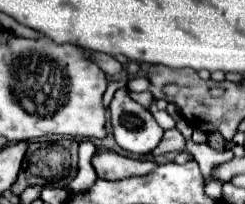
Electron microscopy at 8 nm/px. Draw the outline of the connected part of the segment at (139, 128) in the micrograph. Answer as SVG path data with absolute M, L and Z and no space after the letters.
M127 88L115 92L109 112L113 136L125 152L145 156L159 146L163 128L157 124L147 108L143 108L129 96Z

